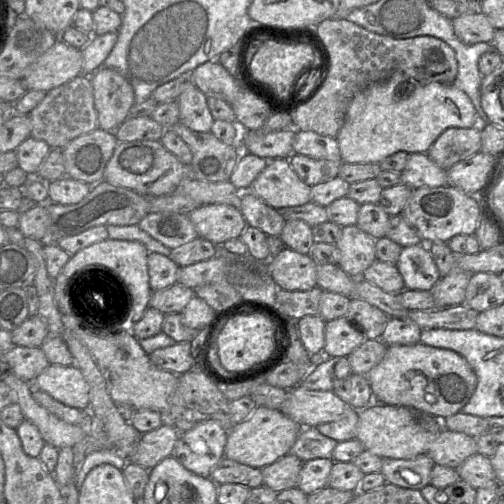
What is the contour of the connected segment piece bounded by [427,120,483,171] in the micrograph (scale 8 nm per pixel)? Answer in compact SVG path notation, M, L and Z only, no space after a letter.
M483 123L472 128L448 128L433 143L427 152L430 159L447 171L459 161L467 159L481 150Z

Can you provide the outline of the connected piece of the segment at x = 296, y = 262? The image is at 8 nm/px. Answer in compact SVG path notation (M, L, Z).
M286 247L267 262L267 271L278 289L307 291L317 286L317 262L310 254Z

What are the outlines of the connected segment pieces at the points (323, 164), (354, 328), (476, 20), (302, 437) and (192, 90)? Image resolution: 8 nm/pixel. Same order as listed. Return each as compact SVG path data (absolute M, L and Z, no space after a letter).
M293 153L289 162L297 175L309 186L314 186L338 177L342 164L339 161L315 159L306 155Z
M343 316L326 321L323 355L325 357L347 357L365 340L361 324Z
M480 11L454 18L452 25L457 37L467 45L492 43L496 31Z
M303 427L290 450L290 453L297 456L303 462L317 458L332 459L333 451L338 442L322 435L316 427Z
M191 81L177 98L180 109L180 122L197 132L209 132L214 118L207 104L207 95Z

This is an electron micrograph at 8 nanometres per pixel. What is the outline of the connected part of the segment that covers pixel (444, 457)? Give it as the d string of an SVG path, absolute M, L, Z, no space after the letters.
M442 428L426 452L435 464L454 469L475 453L477 446L474 438L446 428Z

